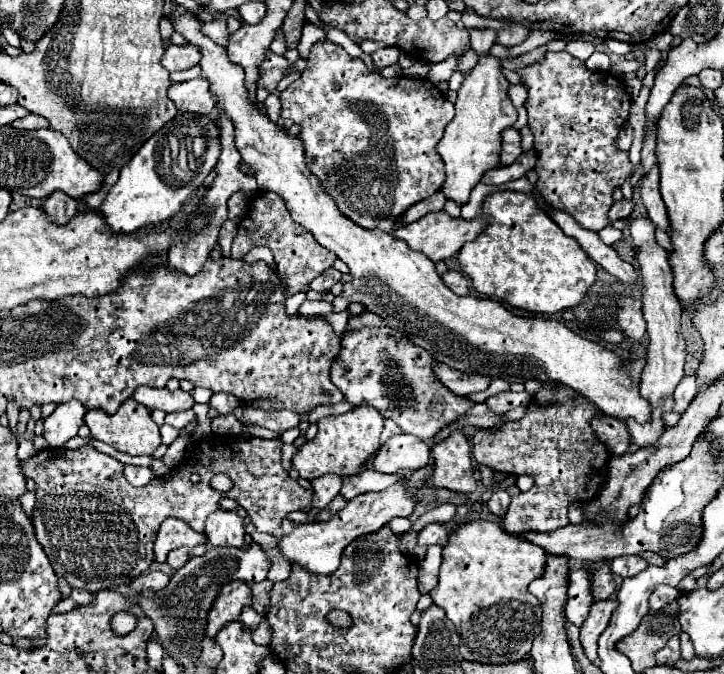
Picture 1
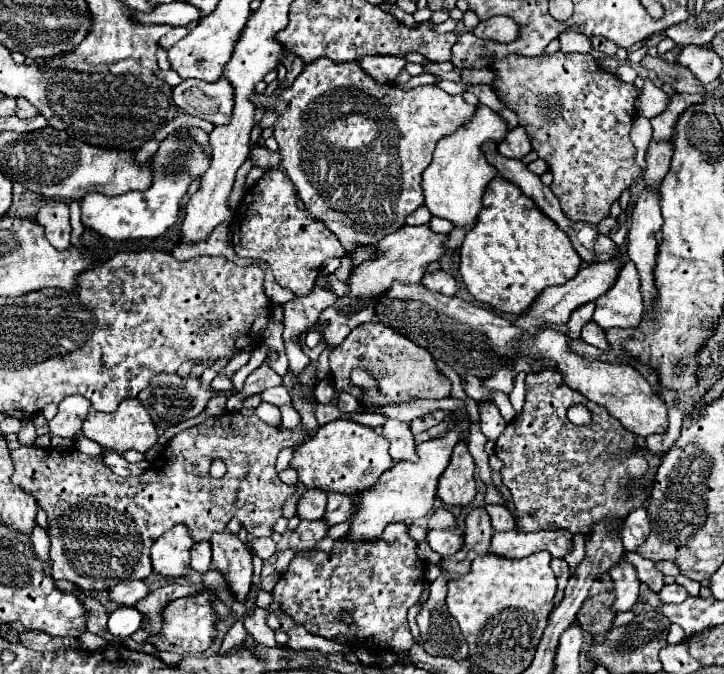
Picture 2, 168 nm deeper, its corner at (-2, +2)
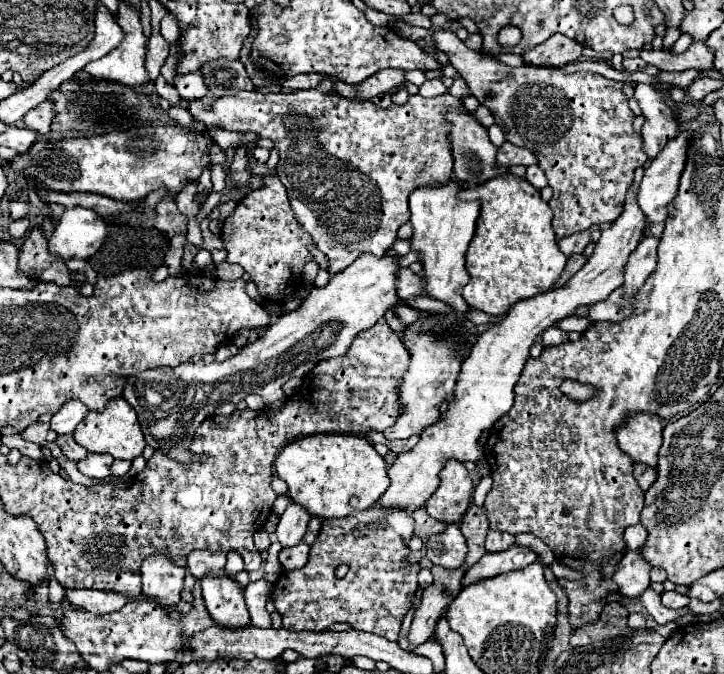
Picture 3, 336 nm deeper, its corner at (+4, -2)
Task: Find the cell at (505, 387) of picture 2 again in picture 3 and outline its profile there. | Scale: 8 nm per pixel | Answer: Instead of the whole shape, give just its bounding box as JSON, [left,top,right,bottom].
[379,195,645,513]

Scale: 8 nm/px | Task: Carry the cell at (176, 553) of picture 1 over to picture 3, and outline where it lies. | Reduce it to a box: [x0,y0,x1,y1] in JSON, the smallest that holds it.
[187,551,225,579]

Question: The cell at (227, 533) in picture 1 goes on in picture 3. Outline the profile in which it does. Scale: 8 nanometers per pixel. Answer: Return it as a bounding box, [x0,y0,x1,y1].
[201,571,251,627]

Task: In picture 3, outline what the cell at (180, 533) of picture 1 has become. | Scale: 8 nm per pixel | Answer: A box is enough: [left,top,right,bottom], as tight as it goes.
[141,553,185,609]

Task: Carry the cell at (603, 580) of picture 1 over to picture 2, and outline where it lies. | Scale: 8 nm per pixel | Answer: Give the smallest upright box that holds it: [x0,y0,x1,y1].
[577,593,615,635]

